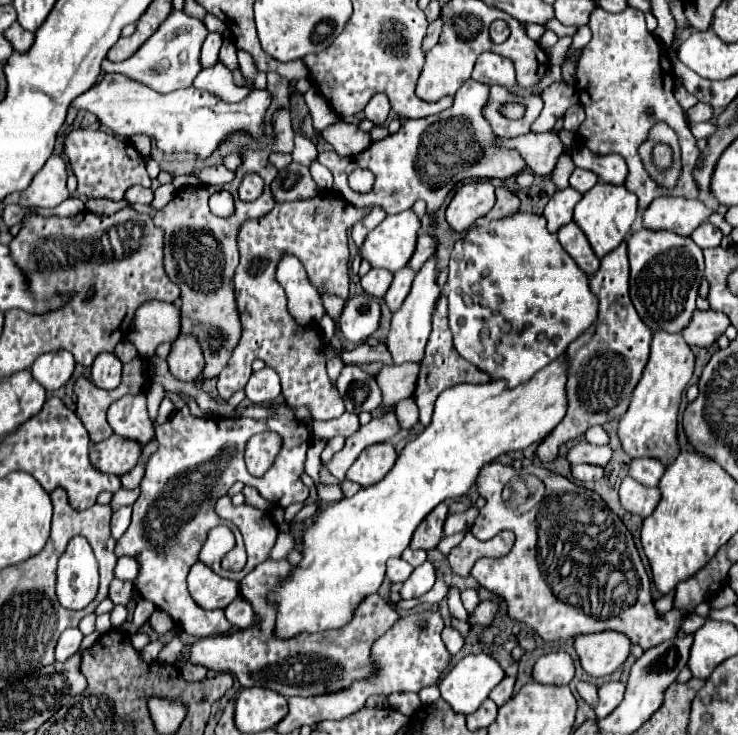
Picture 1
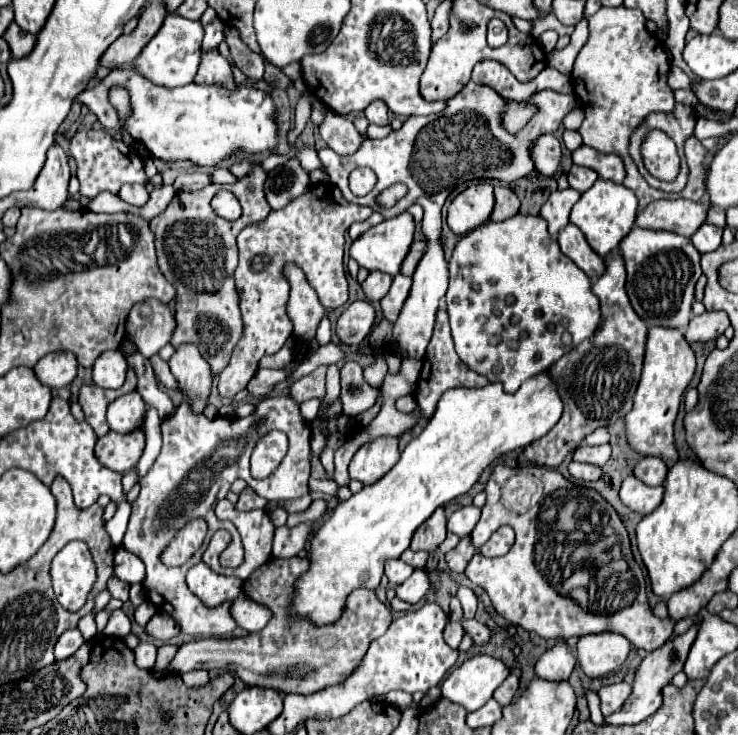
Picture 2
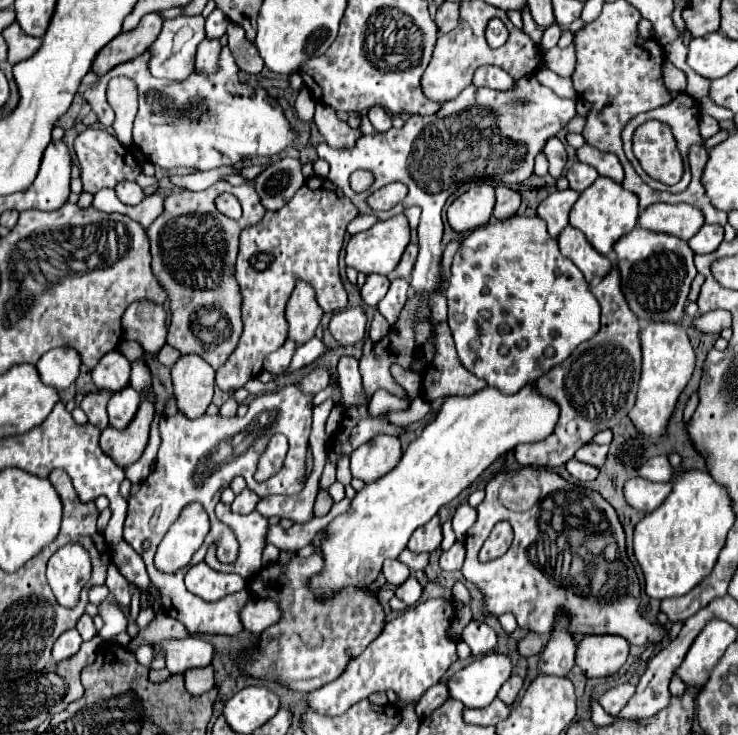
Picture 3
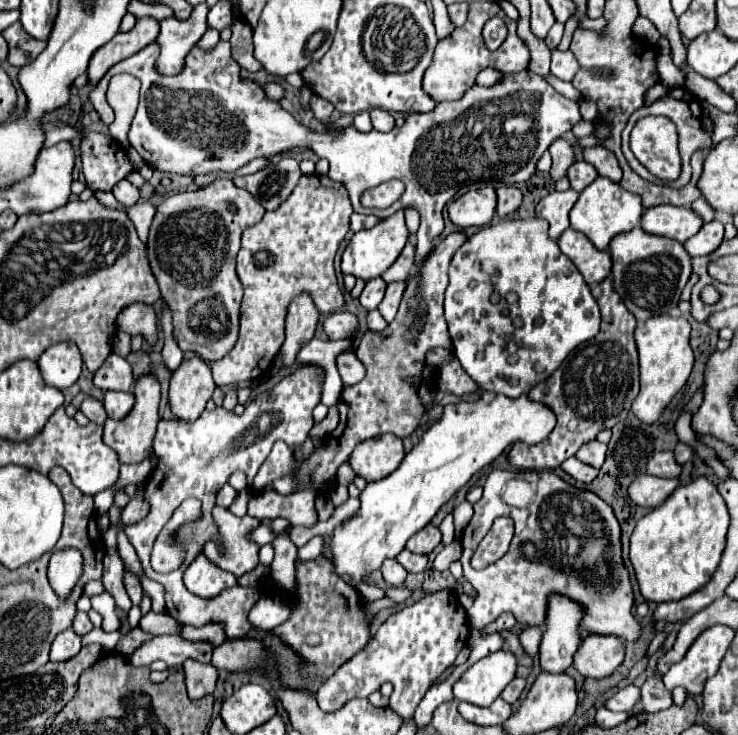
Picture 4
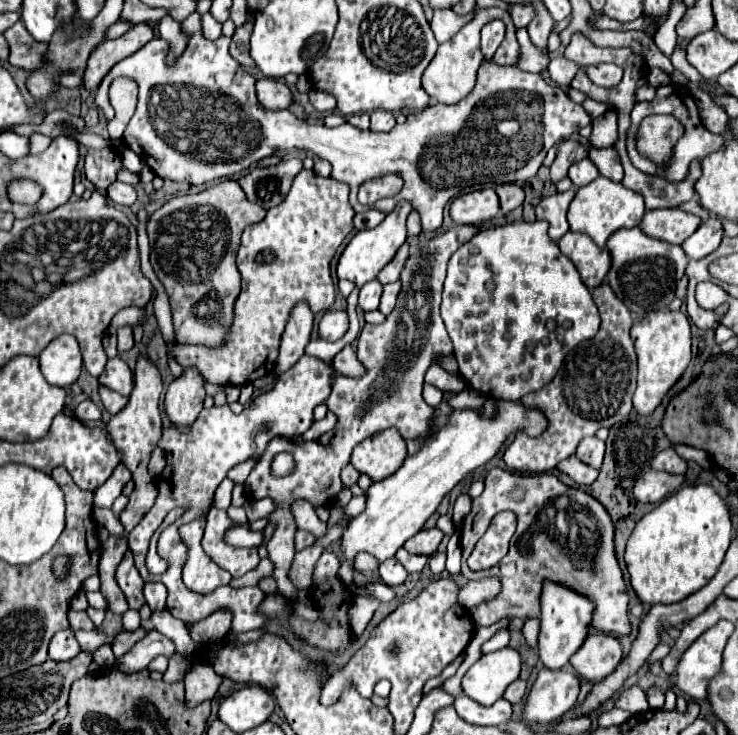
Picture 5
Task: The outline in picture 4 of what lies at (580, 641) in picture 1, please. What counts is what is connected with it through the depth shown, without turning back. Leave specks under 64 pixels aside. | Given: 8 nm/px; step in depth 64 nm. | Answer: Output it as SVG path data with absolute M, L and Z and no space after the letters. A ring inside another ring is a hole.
M590 634L574 654L576 670L586 678L606 678L624 660L624 640Z

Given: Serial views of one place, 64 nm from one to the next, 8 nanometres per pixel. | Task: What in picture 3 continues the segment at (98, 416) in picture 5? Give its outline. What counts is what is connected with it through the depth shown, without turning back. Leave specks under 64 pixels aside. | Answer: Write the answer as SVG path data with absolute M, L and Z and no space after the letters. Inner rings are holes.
M96 390L96 392L88 392L82 400L82 410L88 416L88 422L94 424L96 428L104 430L108 426L108 414L106 414L106 404L110 400L114 392L110 390Z

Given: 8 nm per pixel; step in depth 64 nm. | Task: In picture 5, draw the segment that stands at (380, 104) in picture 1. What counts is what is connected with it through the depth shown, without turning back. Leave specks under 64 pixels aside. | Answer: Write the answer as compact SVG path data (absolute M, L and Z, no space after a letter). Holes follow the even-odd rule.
M382 110L372 112L370 120L372 120L370 130L374 130L374 132L390 132L390 128L394 128L394 124L396 124L394 114L392 112L382 112Z

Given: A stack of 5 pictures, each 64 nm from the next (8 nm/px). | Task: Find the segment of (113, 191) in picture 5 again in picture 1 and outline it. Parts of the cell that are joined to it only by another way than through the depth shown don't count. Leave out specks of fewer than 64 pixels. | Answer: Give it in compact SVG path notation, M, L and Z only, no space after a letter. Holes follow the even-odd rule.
M132 186L126 192L124 200L128 200L128 202L140 202L140 204L150 204L154 200L154 190L144 188L144 186Z

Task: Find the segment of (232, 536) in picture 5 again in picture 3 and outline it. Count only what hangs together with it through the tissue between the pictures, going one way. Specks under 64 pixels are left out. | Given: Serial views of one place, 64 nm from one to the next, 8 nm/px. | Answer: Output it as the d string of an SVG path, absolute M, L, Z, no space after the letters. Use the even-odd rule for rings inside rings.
M344 498L340 502L336 502L332 506L332 510L322 516L322 518L312 518L304 524L294 524L292 528L282 528L282 526L270 526L270 534L268 540L270 544L274 544L280 552L292 552L296 554L300 548L304 548L306 544L310 544L314 540L316 534L320 534L338 514L346 512L350 506L350 500Z

